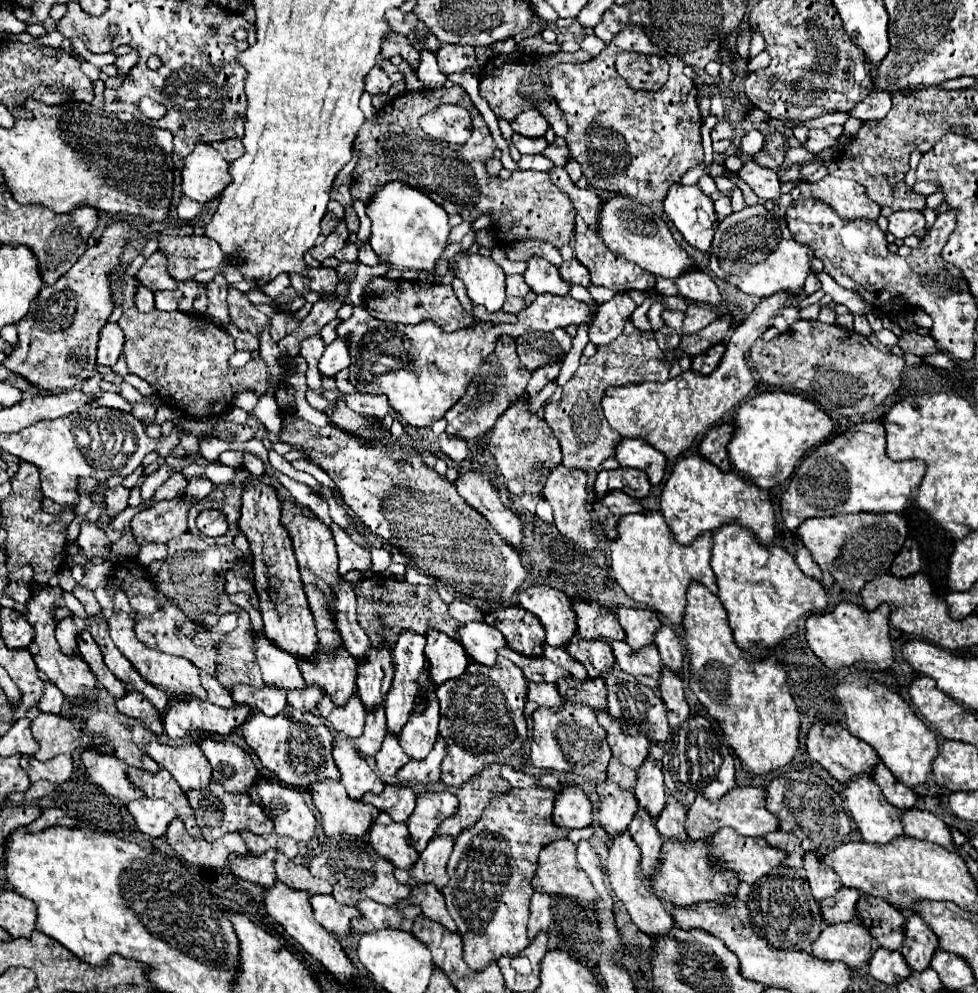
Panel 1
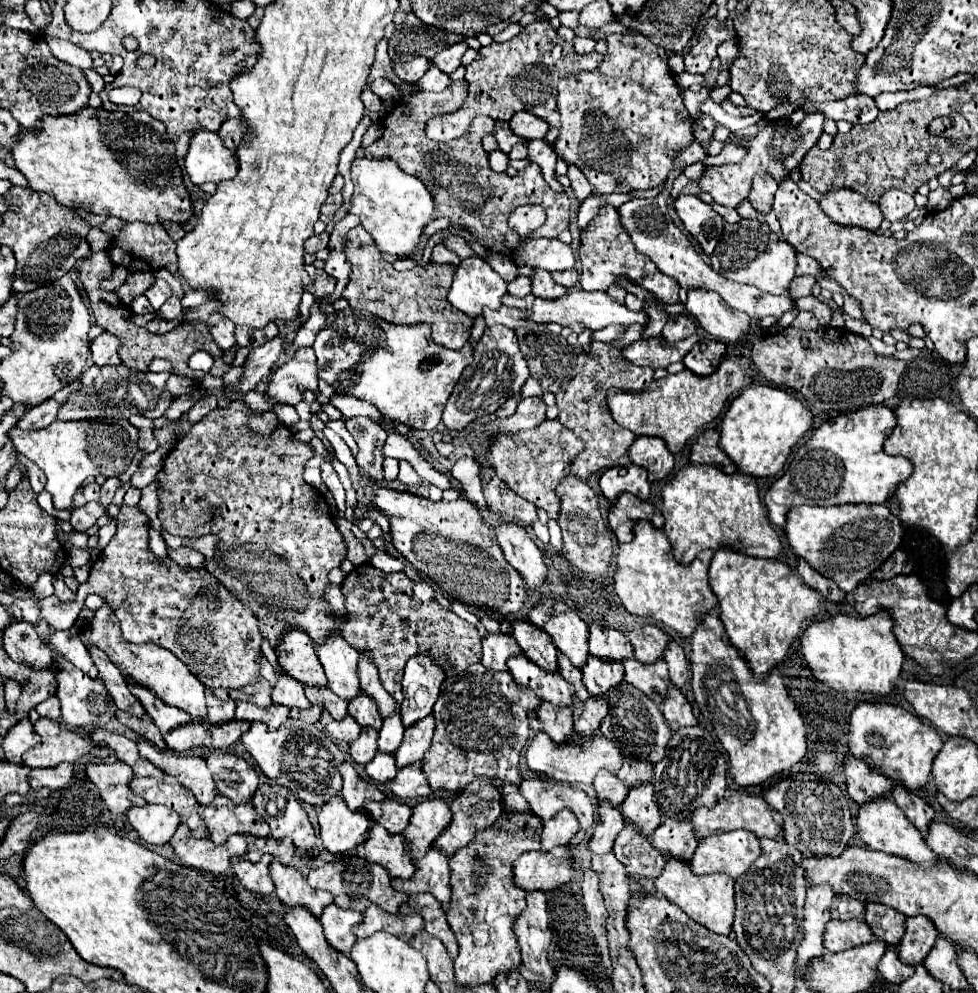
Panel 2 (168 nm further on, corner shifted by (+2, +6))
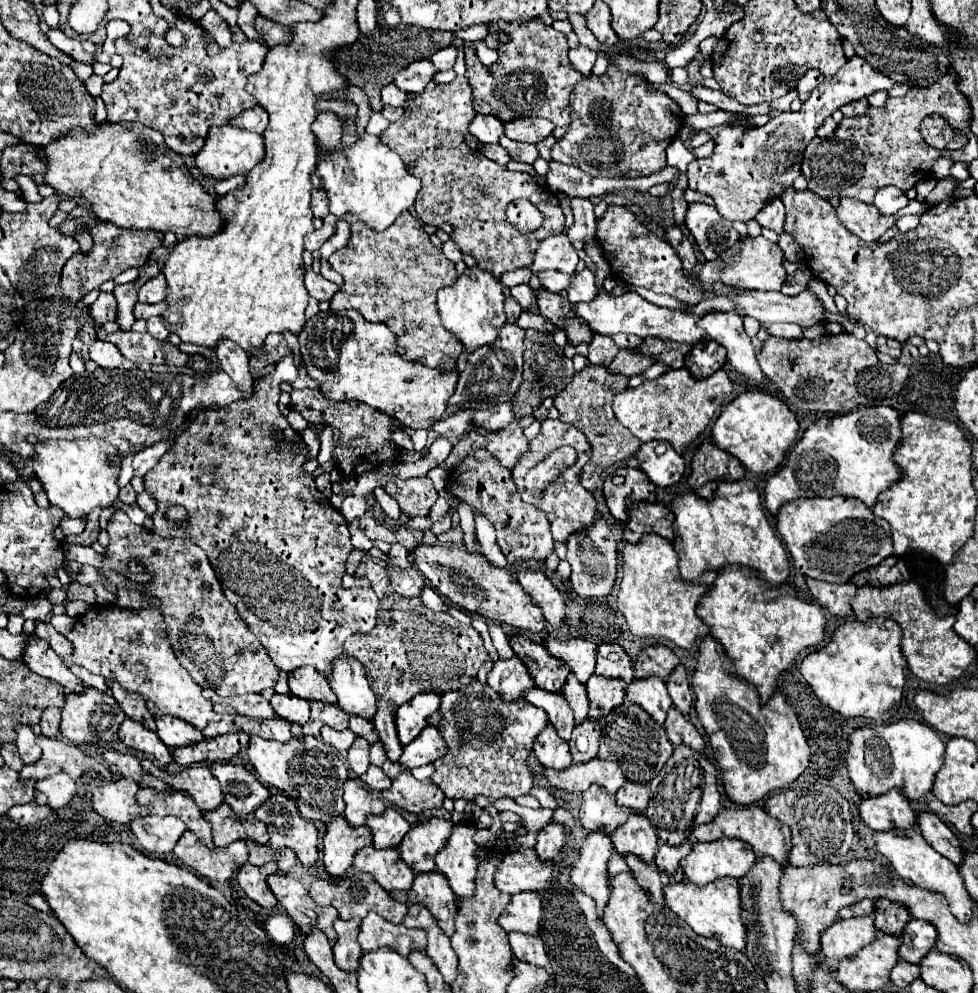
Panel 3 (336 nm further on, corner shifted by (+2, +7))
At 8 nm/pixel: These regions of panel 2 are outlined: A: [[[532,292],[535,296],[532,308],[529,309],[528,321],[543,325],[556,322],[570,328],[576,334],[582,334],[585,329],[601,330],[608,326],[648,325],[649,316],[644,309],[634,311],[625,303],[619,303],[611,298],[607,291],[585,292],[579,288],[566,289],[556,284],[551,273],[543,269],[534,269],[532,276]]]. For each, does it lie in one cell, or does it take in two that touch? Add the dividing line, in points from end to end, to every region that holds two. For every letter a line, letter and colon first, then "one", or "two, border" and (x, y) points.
A: two, border (569, 290), (563, 296), (557, 297), (554, 300), (543, 300), (540, 297), (535, 298)

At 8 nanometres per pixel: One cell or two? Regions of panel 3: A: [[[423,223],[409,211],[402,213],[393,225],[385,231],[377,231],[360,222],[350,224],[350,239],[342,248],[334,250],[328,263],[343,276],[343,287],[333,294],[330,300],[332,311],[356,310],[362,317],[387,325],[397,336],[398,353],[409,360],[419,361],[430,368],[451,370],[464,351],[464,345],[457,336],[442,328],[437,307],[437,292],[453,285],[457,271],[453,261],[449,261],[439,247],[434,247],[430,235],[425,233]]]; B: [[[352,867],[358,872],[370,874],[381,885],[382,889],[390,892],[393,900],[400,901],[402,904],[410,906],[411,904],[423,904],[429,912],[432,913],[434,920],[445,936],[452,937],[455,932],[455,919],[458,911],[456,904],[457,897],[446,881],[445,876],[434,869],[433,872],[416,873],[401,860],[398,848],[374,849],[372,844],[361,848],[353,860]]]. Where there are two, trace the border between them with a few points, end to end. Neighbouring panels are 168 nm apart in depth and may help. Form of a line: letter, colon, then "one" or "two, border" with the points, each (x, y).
A: one
B: two, border (416, 873), (408, 889), (394, 889), (390, 892)

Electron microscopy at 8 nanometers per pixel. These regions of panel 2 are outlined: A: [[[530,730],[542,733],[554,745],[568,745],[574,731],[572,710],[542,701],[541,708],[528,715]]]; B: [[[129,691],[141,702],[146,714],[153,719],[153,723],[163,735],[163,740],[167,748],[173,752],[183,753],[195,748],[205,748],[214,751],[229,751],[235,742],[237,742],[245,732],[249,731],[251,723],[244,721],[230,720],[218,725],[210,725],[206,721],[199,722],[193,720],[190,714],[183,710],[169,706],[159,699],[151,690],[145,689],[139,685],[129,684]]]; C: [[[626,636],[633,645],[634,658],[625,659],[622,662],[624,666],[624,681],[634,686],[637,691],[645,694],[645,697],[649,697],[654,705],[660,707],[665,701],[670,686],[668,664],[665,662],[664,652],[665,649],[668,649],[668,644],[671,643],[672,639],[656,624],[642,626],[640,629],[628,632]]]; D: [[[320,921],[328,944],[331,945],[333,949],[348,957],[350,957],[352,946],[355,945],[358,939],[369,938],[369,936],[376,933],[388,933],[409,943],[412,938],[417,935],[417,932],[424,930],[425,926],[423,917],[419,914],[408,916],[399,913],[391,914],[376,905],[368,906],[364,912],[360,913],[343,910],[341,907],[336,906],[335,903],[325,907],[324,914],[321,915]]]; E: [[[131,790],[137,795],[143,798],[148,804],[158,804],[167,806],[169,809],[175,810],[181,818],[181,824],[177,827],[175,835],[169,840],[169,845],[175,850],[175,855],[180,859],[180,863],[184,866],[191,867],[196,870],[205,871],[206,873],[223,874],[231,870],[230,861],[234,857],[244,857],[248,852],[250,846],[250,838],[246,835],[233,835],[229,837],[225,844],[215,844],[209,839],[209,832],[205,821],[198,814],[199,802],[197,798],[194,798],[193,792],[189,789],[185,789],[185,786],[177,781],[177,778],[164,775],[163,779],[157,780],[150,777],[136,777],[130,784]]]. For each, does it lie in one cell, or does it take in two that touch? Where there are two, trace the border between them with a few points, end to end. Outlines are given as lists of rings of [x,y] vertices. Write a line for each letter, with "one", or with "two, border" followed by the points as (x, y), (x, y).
A: one
B: two, border (193, 720), (188, 724), (171, 729), (163, 735)
C: two, border (633, 659), (645, 664), (652, 664), (660, 658), (663, 659)
D: two, border (362, 913), (362, 920), (353, 927), (353, 932), (358, 938)
E: two, border (182, 823), (195, 837), (208, 839)

